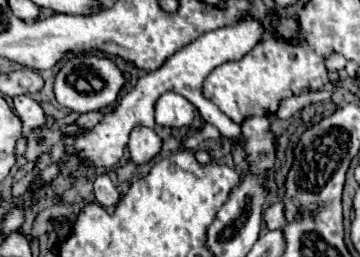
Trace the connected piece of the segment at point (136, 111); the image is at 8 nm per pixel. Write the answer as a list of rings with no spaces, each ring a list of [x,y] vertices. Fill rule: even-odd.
[[[246,19],[240,25],[222,27],[222,29],[204,33],[194,43],[184,47],[180,53],[172,55],[160,69],[150,71],[144,77],[140,77],[138,83],[134,85],[134,89],[130,93],[126,93],[118,101],[118,105],[114,105],[110,111],[106,111],[98,125],[94,125],[92,129],[88,129],[84,133],[78,133],[74,137],[68,155],[76,157],[80,165],[106,167],[106,169],[114,167],[120,161],[120,157],[122,157],[122,153],[124,153],[124,149],[128,145],[128,137],[130,137],[130,131],[134,129],[134,125],[148,125],[148,127],[156,125],[154,123],[154,105],[156,105],[158,97],[164,91],[174,91],[174,93],[184,95],[192,105],[198,107],[198,111],[202,113],[204,121],[208,121],[214,127],[218,127],[218,131],[224,137],[238,137],[240,135],[240,125],[236,125],[232,119],[222,115],[222,111],[214,103],[204,99],[204,95],[202,95],[202,81],[206,79],[206,75],[216,65],[222,65],[226,61],[242,59],[260,41],[262,27],[272,27],[270,19]]]

